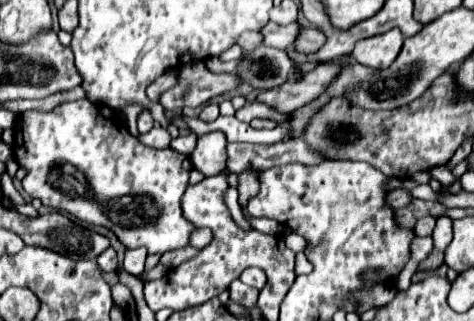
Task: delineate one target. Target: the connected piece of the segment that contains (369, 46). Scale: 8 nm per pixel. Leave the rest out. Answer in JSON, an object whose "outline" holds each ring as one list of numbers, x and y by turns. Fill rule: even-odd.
{"outline":[[392,28,386,34,360,40,352,52,352,58,370,68,388,68,400,54,402,42,404,36,400,34,400,30]]}

